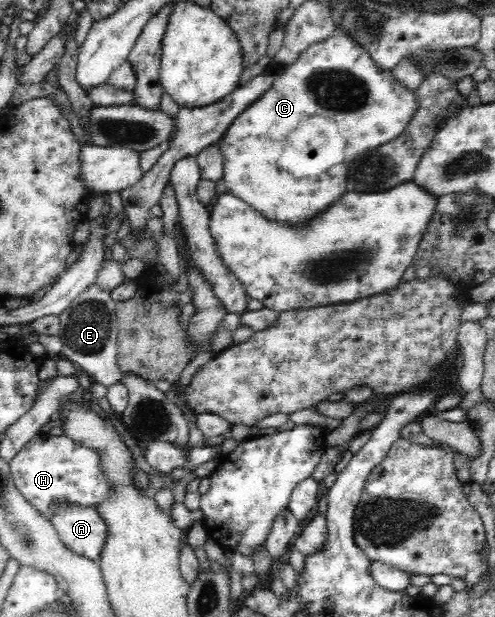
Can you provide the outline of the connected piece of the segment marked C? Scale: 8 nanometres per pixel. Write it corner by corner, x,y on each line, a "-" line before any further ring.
338,17
335,18
335,24
337,32
335,32
331,38
325,39
325,42
319,42
319,44
307,47
307,50
299,54
299,58
296,58
295,62
279,68
275,82
273,82
263,94
257,97
257,100
253,100
253,102
231,122
229,128
225,130
225,134
217,140
223,155
222,180
225,181
226,189
229,193
233,193
243,200
243,202
252,206
267,220
294,222
294,224
297,224
297,222
305,222
305,220
317,216
319,212
323,212
327,207
330,207
333,202
341,198
341,194
345,194
348,166
355,160
355,157
359,153
377,148
377,146
381,146
387,141
397,138
397,136
405,130
405,126
407,126
407,122
411,120
413,112
417,110
415,93
399,84
397,79
391,75
390,69
379,69
373,62
373,59
371,59
370,54
357,42
354,42
354,40
339,27

